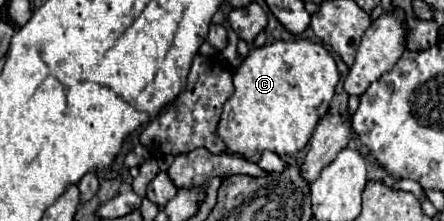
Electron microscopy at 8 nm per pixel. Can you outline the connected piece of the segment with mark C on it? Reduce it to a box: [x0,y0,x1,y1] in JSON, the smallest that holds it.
[217,39,339,161]

